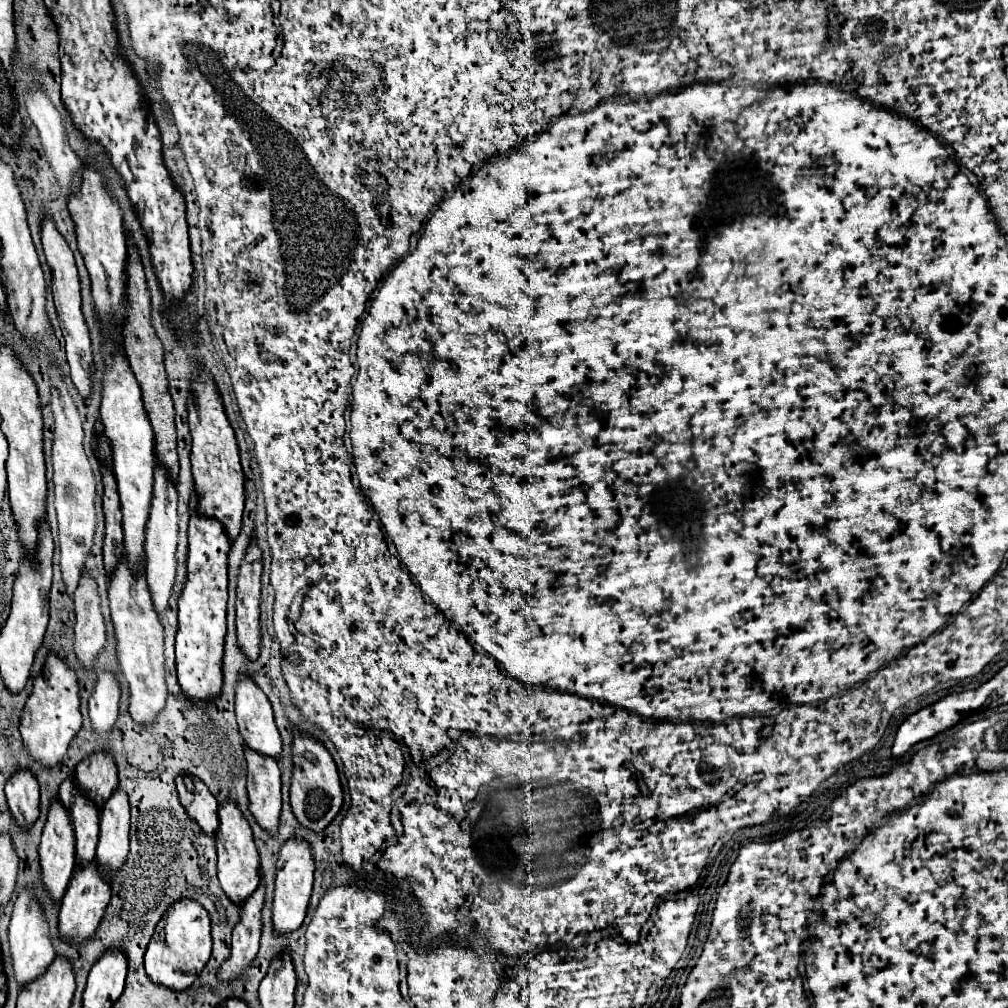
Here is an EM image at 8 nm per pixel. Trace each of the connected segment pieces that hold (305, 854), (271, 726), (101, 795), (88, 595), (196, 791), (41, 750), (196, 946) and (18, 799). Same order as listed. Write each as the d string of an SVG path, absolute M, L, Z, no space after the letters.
M291 837L285 841L279 853L277 861L277 879L275 879L275 899L273 899L273 925L275 931L285 935L295 929L305 919L309 897L311 897L311 887L313 887L313 871L315 871L315 861L311 855L311 845L305 839Z
M239 673L235 689L235 715L245 745L253 751L279 759L281 737L273 721L271 703L249 673Z
M99 751L85 757L75 767L75 779L77 779L77 785L89 795L89 799L101 807L103 801L109 799L113 789L117 789L119 785L117 765L113 761L113 755Z
M83 573L73 593L75 603L75 653L85 669L93 667L97 655L105 645L105 623L101 613L101 599L97 593L97 581Z
M179 775L175 779L175 785L177 785L179 801L187 809L189 817L195 819L207 835L213 835L213 831L217 831L219 803L211 795L207 785L201 779L191 777L191 775Z
M55 653L47 655L47 661L41 673L33 681L33 691L21 711L21 737L29 749L29 753L45 767L53 767L61 763L67 753L69 741L81 729L81 713L79 713L79 679L75 671L59 659Z
M179 899L171 903L155 927L155 933L145 951L145 971L153 983L183 991L203 971L211 957L211 923L209 913L199 901Z
M19 769L5 785L7 803L13 811L13 819L21 827L33 825L39 817L39 783L29 769Z

